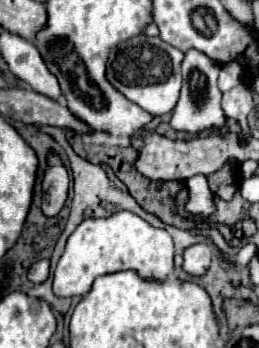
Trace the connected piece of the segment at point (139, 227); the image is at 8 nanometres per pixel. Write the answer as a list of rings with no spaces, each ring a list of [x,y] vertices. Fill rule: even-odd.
[[[126,210],[110,218],[84,220],[66,242],[66,250],[56,266],[52,290],[58,294],[58,298],[84,296],[90,292],[92,282],[98,276],[122,270],[134,270],[144,280],[164,282],[174,270],[172,236],[166,230],[152,228],[148,222]]]

